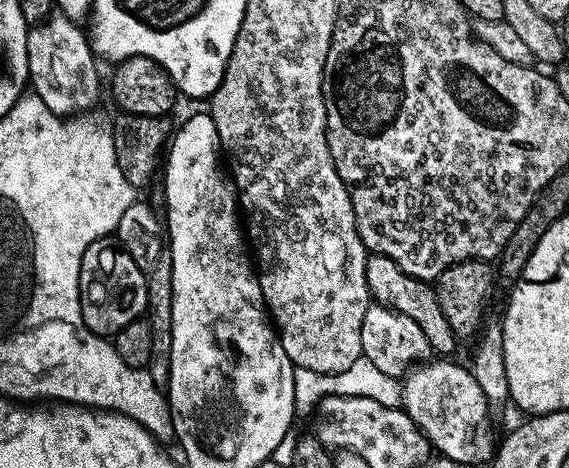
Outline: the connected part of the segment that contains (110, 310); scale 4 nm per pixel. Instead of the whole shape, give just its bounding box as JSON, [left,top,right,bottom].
[78,238,147,338]

